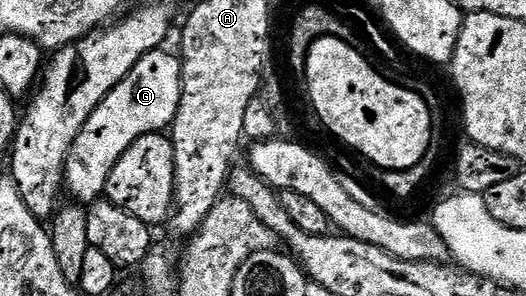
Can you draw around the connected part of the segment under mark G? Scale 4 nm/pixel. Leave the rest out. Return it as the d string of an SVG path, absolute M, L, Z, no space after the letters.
M161 47L142 55L138 63L134 63L134 69L130 75L98 103L94 115L86 119L84 128L74 139L74 143L68 152L68 158L64 160L64 184L63 188L69 193L71 200L76 203L91 203L101 200L105 196L104 188L108 182L110 171L114 163L118 161L134 142L147 133L158 133L167 130L171 126L172 120L176 118L178 103L182 95L182 83L180 82L180 58L175 52L167 53L167 48Z

